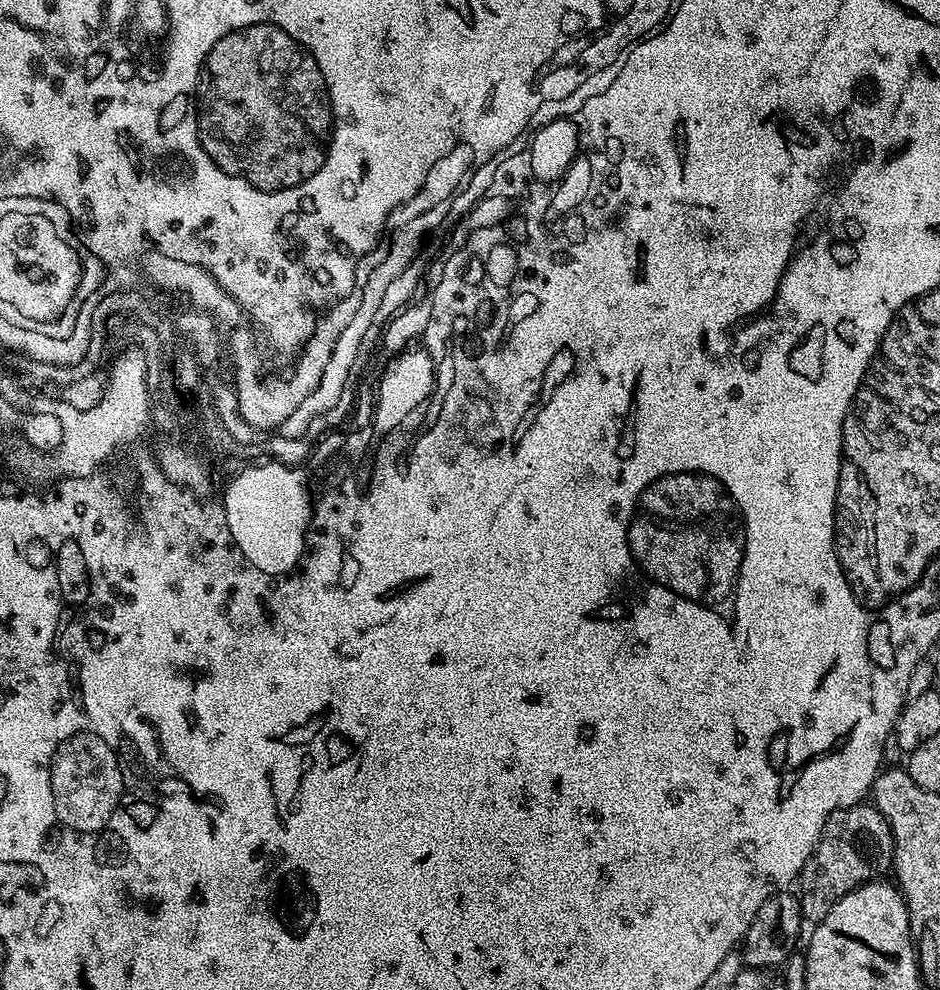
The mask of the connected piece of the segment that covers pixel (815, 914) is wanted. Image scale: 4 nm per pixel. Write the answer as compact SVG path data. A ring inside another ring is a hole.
M861 802L859 804L855 804L854 806L850 806L849 808L839 808L838 810L834 810L831 814L826 818L826 826L822 826L822 834L820 835L820 841L814 846L814 850L810 854L810 858L806 862L806 866L803 870L800 871L798 877L798 889L800 888L800 892L798 891L798 899L800 902L800 915L803 917L805 921L809 920L809 925L815 926L820 923L820 921L826 918L826 914L828 911L834 907L834 905L840 901L840 899L846 894L850 894L853 892L855 888L860 887L862 884L867 884L874 880L879 880L885 874L884 871L889 871L892 868L892 831L890 830L890 826L886 822L886 818L882 818L882 814L879 810L876 809L871 803Z

